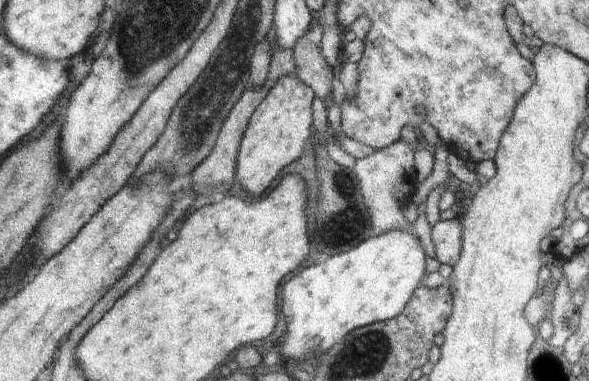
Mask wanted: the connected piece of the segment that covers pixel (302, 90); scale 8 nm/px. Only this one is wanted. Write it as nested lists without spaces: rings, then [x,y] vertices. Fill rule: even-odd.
[[[296,73],[284,75],[253,113],[236,157],[236,181],[251,197],[263,195],[279,171],[303,155],[303,141],[311,135],[311,88]]]

